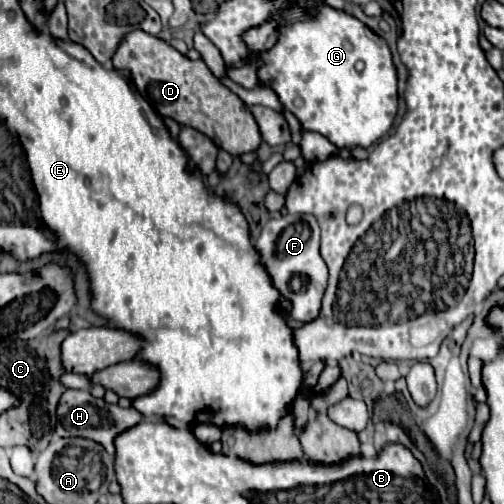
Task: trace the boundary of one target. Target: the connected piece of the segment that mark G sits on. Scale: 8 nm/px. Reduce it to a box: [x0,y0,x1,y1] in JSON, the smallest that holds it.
[258,7,398,149]

